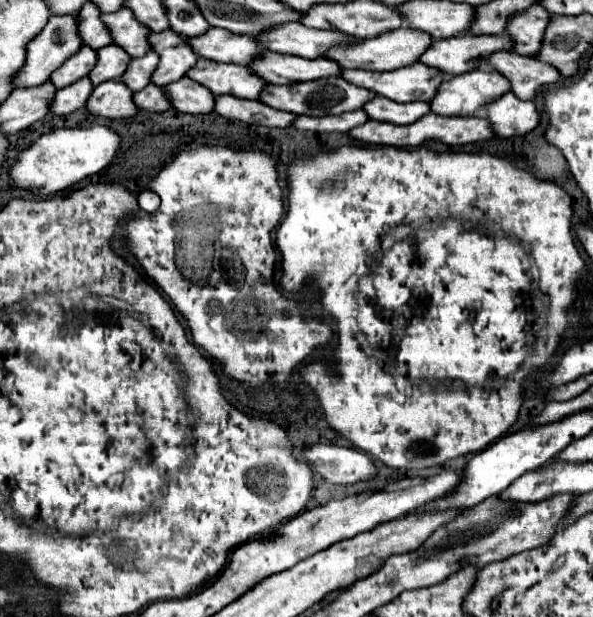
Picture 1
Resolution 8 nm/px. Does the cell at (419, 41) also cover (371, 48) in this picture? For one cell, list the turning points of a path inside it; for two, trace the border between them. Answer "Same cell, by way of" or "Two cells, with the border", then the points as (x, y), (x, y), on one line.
Same cell, by way of (396, 42)

